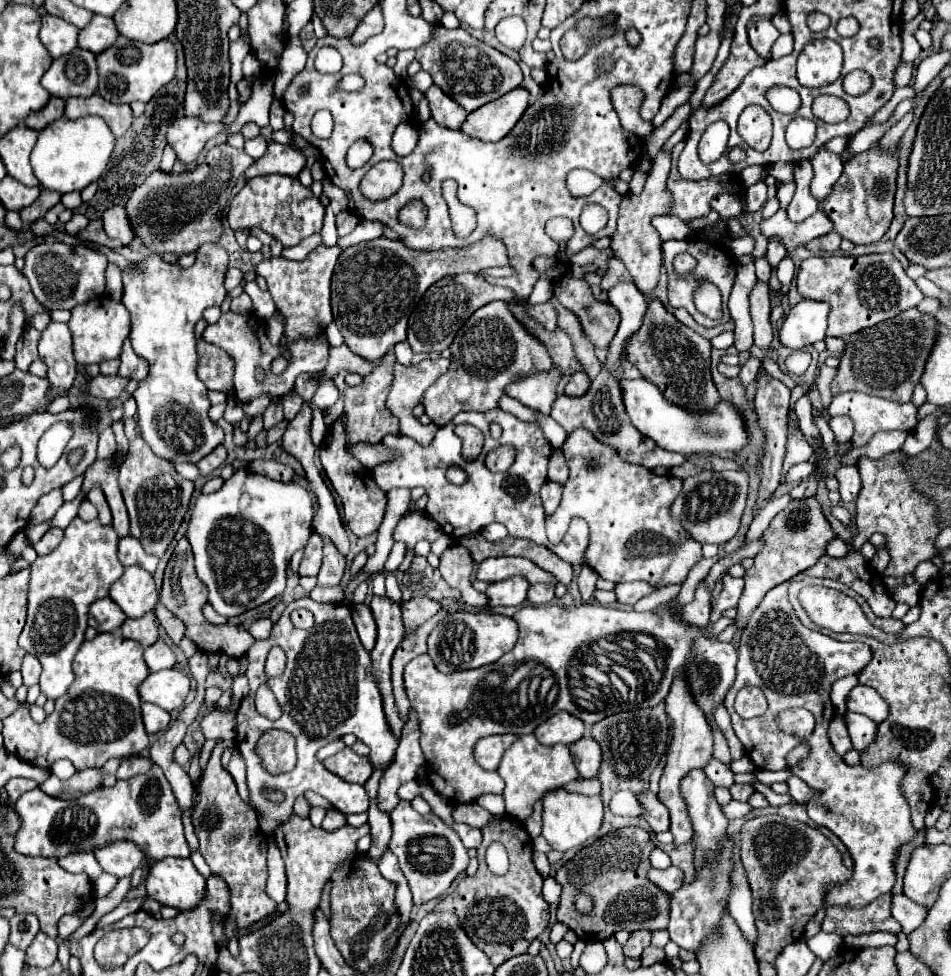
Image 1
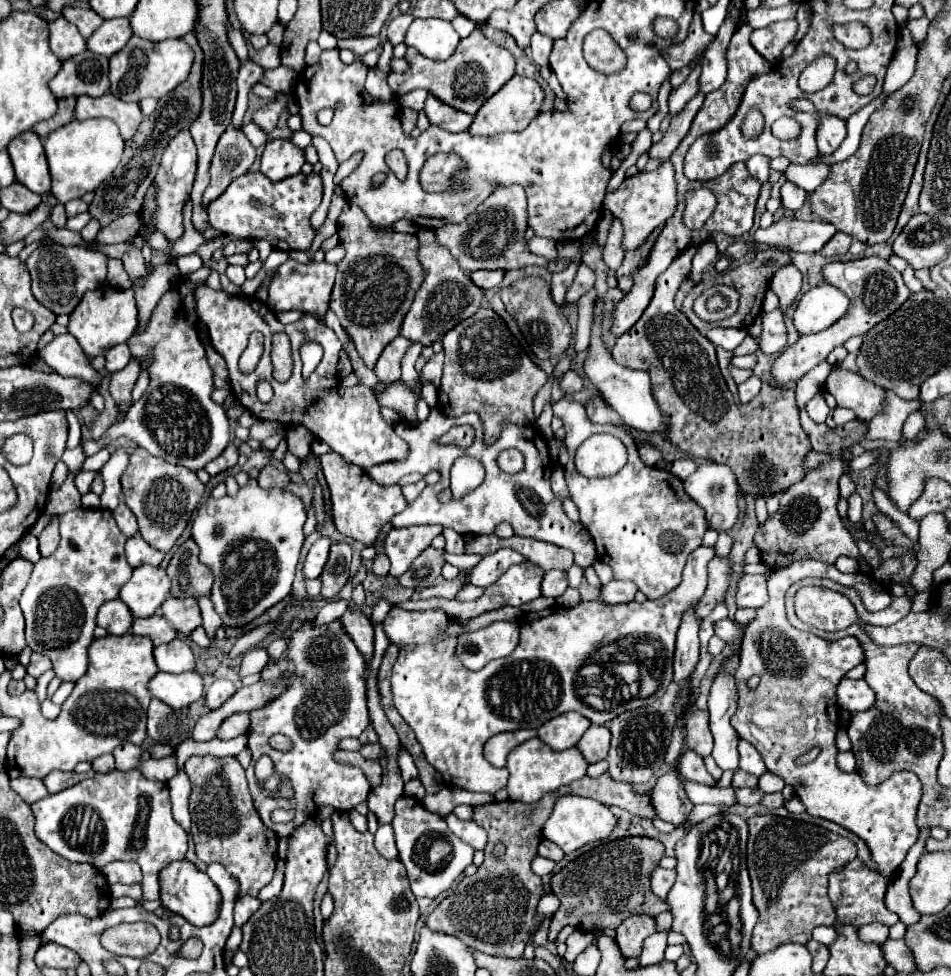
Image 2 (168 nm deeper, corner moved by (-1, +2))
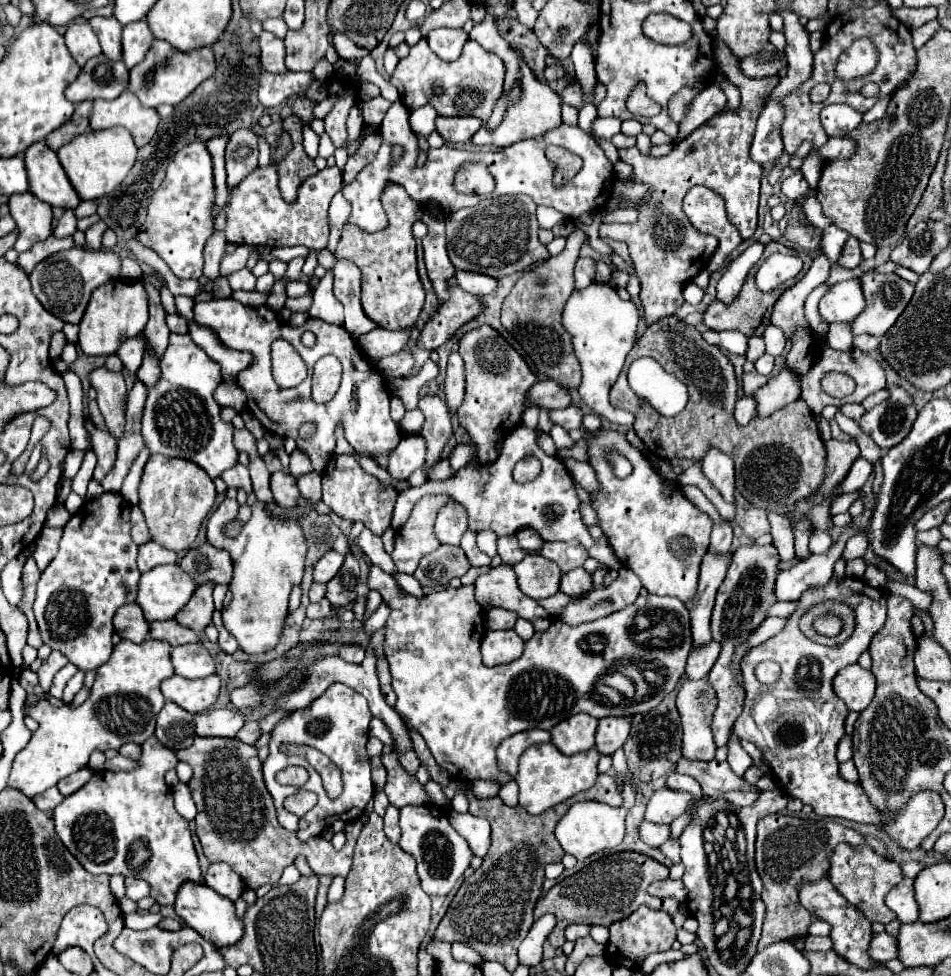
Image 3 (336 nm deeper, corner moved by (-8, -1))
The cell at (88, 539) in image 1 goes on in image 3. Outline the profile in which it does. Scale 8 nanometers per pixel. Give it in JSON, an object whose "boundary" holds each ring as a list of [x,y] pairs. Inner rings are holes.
{"boundary":[[[105,492],[95,500],[87,500],[65,524],[61,548],[37,584],[37,600],[33,610],[43,642],[53,650],[67,654],[69,662],[83,672],[97,670],[109,660],[113,650],[113,616],[119,606],[131,604],[137,598],[141,572],[137,570],[137,544],[129,536],[129,514],[131,504],[119,492]]]}

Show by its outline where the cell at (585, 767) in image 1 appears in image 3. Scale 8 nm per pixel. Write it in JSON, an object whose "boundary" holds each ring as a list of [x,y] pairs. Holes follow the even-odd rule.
{"boundary":[[[611,716],[599,720],[597,726],[597,750],[601,754],[613,754],[629,736],[633,716]]]}

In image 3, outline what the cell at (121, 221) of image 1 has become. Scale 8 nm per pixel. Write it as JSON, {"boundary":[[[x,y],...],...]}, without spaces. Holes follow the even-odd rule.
{"boundary":[[[143,280],[143,284],[145,284],[147,294],[149,294],[149,322],[145,326],[145,338],[147,338],[147,344],[153,352],[153,356],[161,358],[163,350],[167,348],[167,338],[169,338],[169,328],[165,324],[167,314],[161,306],[159,292],[147,280]]]}

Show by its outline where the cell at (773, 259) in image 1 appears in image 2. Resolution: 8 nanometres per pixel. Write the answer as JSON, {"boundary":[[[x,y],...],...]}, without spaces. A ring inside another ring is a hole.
{"boundary":[[[792,263],[780,267],[774,273],[774,277],[770,281],[770,289],[780,297],[782,311],[786,311],[786,307],[796,299],[796,295],[800,291],[800,283],[802,283],[802,273]]]}

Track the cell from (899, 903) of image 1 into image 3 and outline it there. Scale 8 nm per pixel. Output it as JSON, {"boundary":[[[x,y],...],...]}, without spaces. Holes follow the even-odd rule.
{"boundary":[[[903,878],[885,898],[885,904],[897,914],[901,922],[915,922],[917,920],[917,902],[913,892],[913,880]]]}

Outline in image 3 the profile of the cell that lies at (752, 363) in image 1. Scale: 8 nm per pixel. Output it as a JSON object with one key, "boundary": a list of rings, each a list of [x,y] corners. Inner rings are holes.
{"boundary":[[[745,396],[741,400],[737,400],[735,404],[735,420],[739,426],[745,426],[749,424],[749,420],[755,416],[755,400],[751,396]]]}

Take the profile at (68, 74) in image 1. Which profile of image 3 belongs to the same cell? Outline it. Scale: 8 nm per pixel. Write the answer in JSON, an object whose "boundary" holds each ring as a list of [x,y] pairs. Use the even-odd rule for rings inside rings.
{"boundary":[[[95,56],[79,72],[77,80],[67,86],[65,96],[73,104],[83,100],[115,100],[127,88],[127,68],[123,62]]]}

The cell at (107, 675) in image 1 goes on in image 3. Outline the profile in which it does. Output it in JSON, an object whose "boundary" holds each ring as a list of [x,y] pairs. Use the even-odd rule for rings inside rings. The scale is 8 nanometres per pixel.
{"boundary":[[[149,638],[143,644],[133,644],[121,640],[113,648],[111,658],[99,666],[91,696],[81,706],[63,712],[63,706],[51,706],[43,698],[37,706],[25,710],[39,722],[39,728],[33,732],[29,744],[15,756],[7,786],[33,798],[79,768],[85,768],[93,748],[105,752],[125,742],[143,744],[153,736],[157,714],[165,706],[165,696],[159,686],[169,676],[173,676],[169,642]]]}

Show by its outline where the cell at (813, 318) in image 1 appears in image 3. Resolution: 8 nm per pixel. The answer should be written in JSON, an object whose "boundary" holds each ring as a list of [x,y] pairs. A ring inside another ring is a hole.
{"boundary":[[[859,278],[837,282],[819,302],[819,312],[827,324],[851,322],[865,310],[865,296],[859,286]]]}

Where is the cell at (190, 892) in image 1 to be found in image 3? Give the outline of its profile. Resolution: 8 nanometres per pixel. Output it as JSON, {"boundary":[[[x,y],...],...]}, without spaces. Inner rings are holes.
{"boundary":[[[195,882],[183,884],[183,888],[179,888],[177,900],[175,900],[175,912],[189,928],[193,928],[207,942],[211,942],[219,948],[231,946],[231,944],[239,942],[239,938],[243,936],[243,922],[237,918],[233,902],[225,896],[219,896],[209,886],[201,886],[201,884],[195,884]]]}

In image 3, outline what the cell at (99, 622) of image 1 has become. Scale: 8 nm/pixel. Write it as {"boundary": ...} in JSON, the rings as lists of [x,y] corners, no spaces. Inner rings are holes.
{"boundary":[[[137,604],[121,606],[113,618],[113,624],[115,624],[115,632],[125,640],[131,640],[135,644],[147,640],[149,622],[143,618],[143,610]]]}

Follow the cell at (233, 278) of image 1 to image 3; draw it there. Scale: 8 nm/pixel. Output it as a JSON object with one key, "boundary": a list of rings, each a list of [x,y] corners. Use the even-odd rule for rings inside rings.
{"boundary":[[[243,268],[243,270],[239,270],[239,272],[233,272],[231,276],[227,276],[227,280],[229,280],[229,284],[231,284],[231,288],[233,290],[255,290],[255,276],[251,274],[251,270],[247,270],[247,268]]]}

